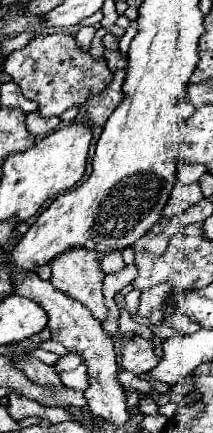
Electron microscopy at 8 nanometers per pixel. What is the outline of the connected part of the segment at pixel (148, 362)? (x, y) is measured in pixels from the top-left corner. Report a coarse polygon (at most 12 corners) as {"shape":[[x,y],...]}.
{"shape":[[134,337],[122,347],[122,367],[148,373],[160,357],[152,341]]}

